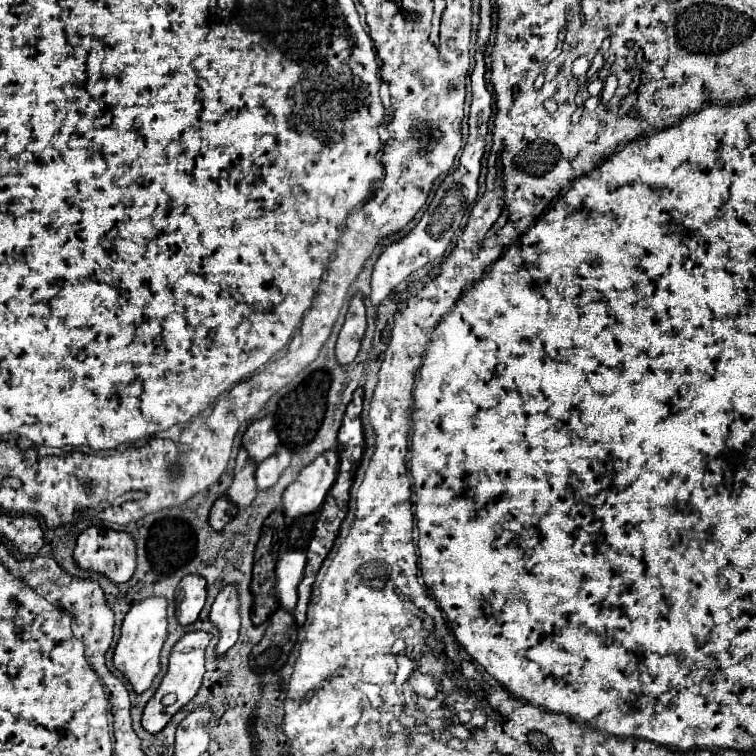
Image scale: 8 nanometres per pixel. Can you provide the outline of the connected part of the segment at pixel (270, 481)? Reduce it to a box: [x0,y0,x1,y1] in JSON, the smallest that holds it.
[255,447,291,491]

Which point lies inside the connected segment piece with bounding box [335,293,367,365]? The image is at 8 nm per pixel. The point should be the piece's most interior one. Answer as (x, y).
(350, 337)

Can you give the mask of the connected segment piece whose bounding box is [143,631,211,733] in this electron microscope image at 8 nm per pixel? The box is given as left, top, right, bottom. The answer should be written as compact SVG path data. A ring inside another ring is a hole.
M187 633L185 637L181 637L181 641L173 647L171 657L169 657L169 669L159 685L159 689L155 691L155 695L151 697L151 701L147 703L145 711L143 711L143 727L149 733L159 733L169 721L171 717L181 711L197 693L197 689L201 687L201 679L205 673L205 647L209 643L211 635L207 633Z

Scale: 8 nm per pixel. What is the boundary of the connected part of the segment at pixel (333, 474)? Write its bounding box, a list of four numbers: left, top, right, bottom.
[283,453,337,519]

